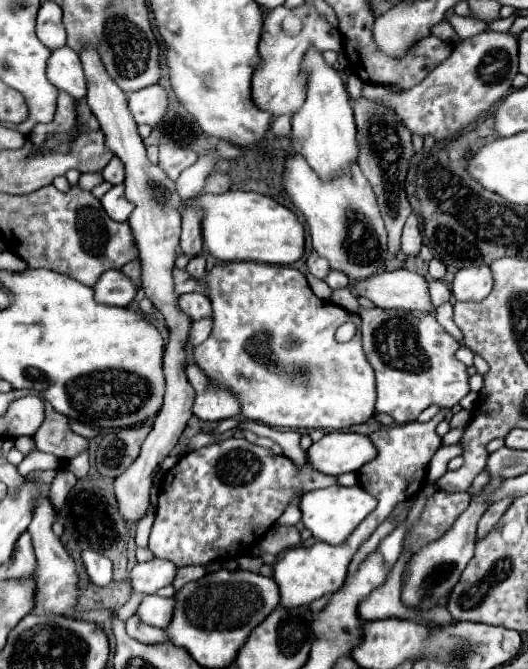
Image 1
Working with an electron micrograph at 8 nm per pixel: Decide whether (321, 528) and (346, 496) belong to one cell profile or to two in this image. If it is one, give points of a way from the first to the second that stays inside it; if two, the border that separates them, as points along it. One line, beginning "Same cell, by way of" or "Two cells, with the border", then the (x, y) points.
Same cell, by way of (329, 510)

